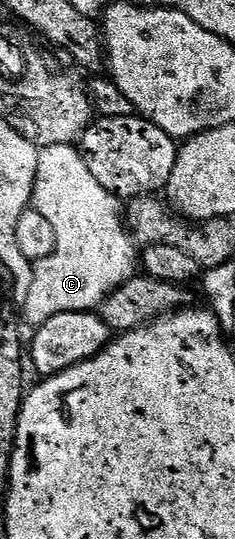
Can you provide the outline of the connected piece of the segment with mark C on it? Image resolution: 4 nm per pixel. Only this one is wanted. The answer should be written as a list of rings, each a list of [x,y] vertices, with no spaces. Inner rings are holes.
[[[55,144],[40,147],[31,206],[50,222],[51,228],[55,228],[55,252],[34,265],[31,292],[28,293],[23,307],[24,321],[26,318],[31,327],[38,328],[60,313],[96,311],[111,292],[118,290],[127,279],[138,273],[139,246],[127,229],[122,199],[107,192],[107,188],[103,188],[103,184],[99,184],[99,180],[91,176],[91,170],[81,159],[81,151],[76,145]]]

